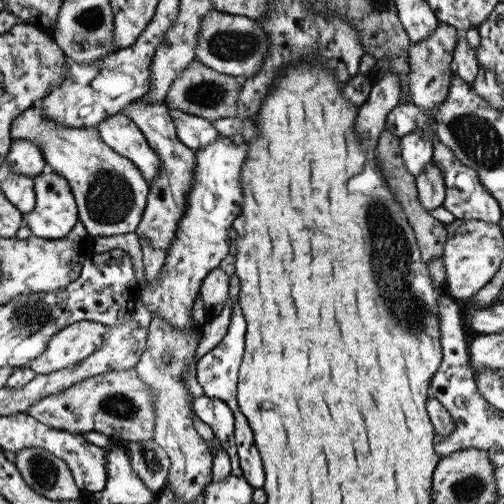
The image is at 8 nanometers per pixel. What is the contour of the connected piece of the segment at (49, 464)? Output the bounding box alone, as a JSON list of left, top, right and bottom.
[14,448,82,500]

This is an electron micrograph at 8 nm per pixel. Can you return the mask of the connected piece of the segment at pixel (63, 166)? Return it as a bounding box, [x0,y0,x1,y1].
[10,105,150,236]

